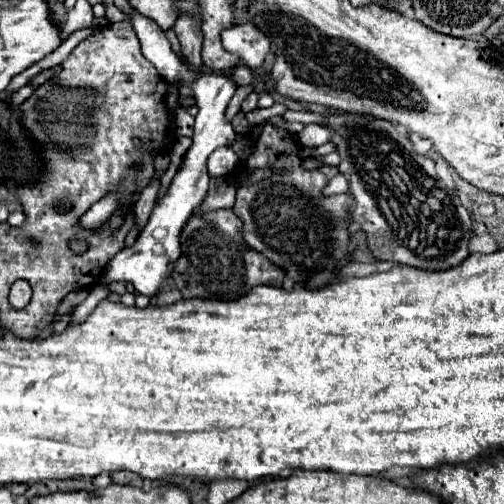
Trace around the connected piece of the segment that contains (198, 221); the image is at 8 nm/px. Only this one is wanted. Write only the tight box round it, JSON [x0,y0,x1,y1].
[172,210,284,300]

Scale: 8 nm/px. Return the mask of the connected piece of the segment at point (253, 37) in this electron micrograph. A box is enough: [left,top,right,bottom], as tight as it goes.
[220,22,270,68]

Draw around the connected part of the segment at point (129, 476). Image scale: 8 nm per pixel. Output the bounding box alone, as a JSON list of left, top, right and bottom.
[110,472,142,486]

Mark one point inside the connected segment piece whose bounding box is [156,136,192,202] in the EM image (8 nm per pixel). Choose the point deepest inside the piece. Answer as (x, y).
(179, 147)

